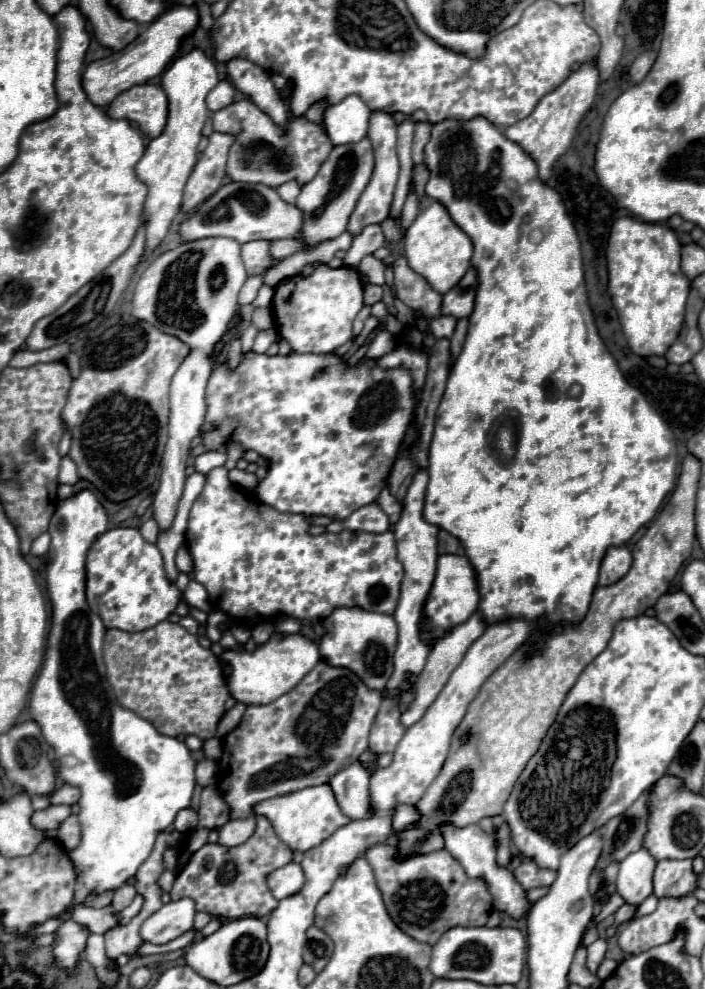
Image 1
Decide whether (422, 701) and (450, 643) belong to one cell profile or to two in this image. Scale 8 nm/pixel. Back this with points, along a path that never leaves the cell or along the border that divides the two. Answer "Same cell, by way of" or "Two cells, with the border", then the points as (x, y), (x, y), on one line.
Same cell, by way of (435, 671)

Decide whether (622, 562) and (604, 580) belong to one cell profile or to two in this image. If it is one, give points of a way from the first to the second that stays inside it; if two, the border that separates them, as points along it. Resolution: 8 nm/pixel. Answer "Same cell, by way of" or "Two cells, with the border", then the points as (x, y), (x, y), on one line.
Same cell, by way of (608, 566)

